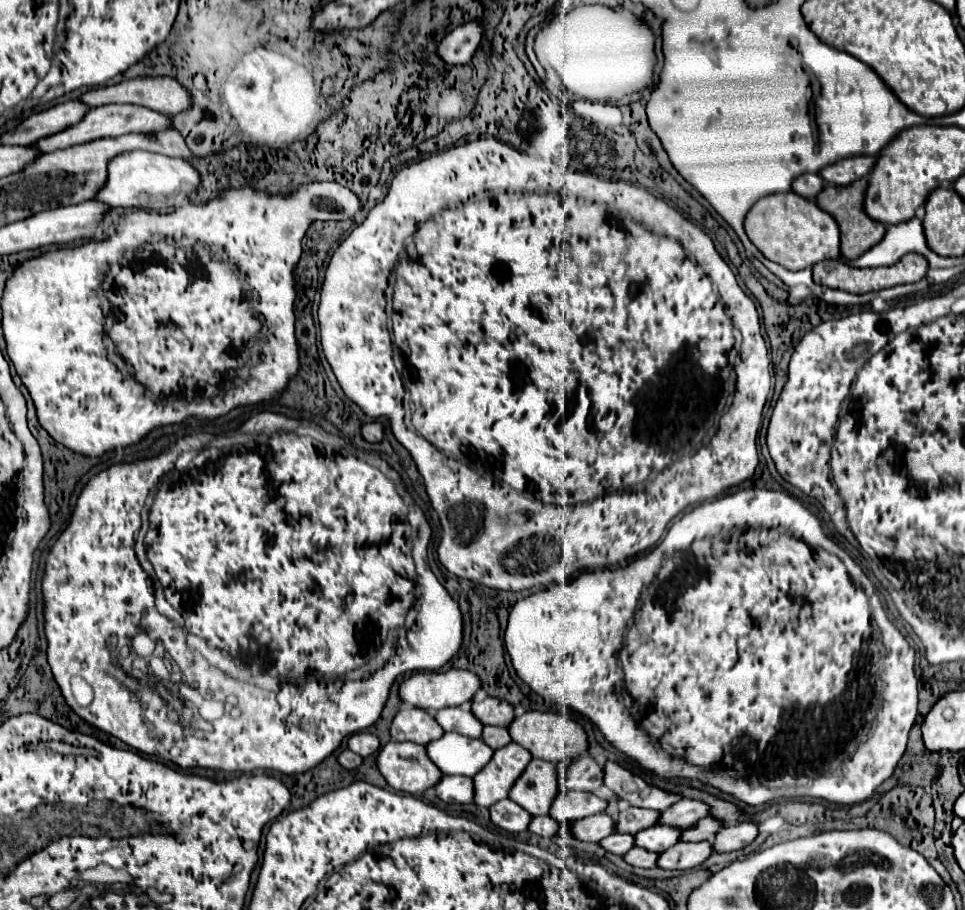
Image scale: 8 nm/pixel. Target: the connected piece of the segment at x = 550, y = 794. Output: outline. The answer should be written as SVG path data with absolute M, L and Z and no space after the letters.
M532 759L512 785L508 797L530 815L548 815L558 791L556 765L542 759Z

